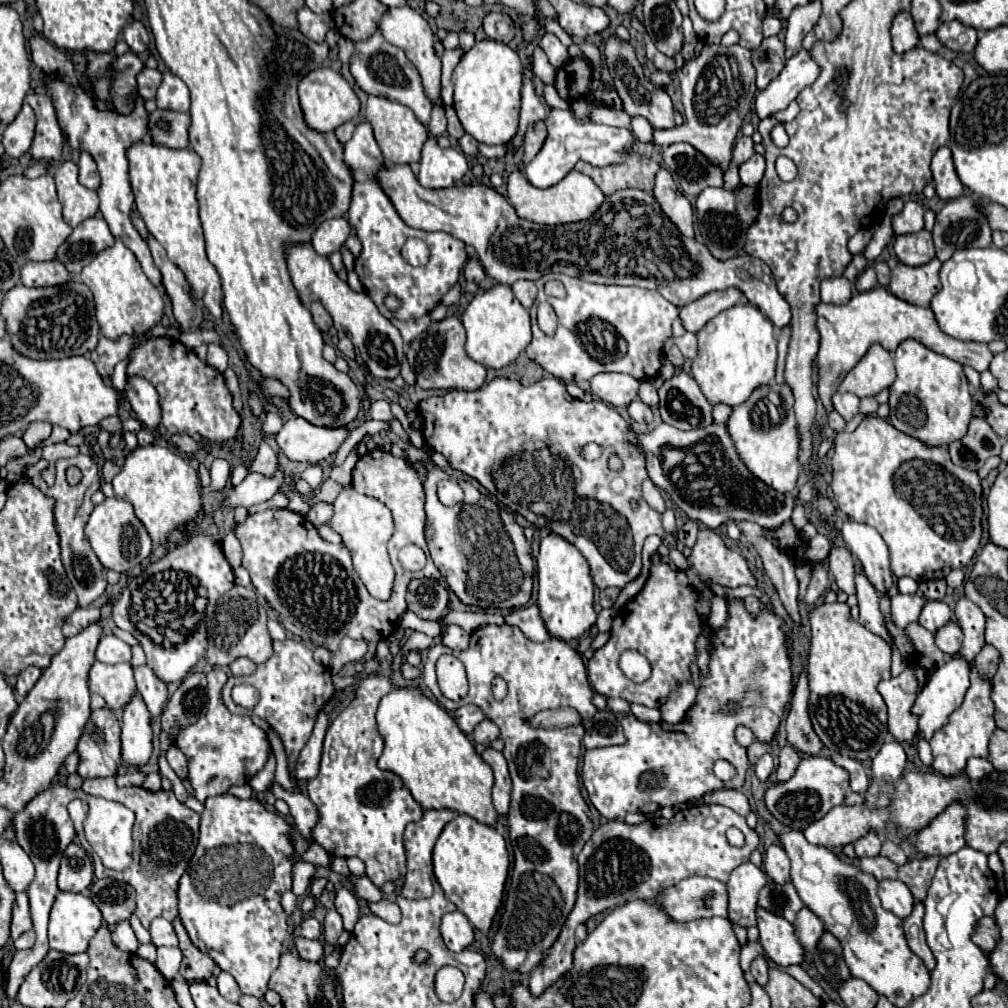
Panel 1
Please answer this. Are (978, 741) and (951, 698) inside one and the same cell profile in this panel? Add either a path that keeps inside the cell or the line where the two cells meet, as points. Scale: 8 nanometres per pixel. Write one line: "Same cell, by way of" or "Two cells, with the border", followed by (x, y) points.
Two cells, with the border (928, 741), (936, 731), (939, 731), (944, 725), (948, 724), (951, 714), (957, 711), (963, 703), (971, 685), (970, 677), (973, 666)

